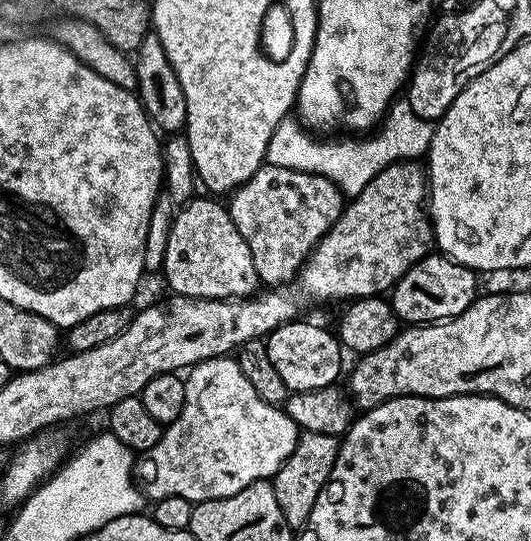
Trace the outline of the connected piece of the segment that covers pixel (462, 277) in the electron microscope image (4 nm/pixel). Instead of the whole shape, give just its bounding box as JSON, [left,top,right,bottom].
[338,253,478,356]

